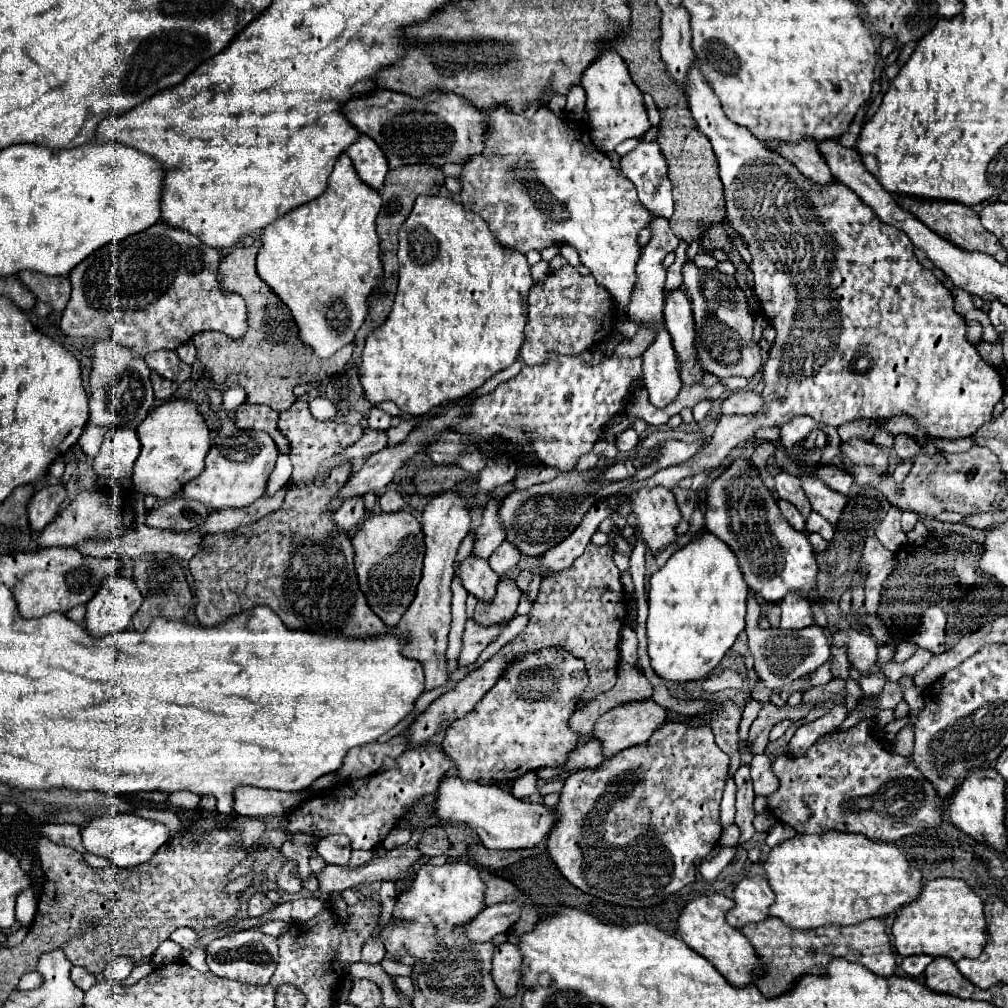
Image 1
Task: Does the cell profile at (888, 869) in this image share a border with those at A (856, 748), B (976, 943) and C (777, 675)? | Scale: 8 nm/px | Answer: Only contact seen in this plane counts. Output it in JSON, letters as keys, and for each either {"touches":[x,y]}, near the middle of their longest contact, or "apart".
{"A":{"touches":[848,832]},"B":{"touches":[914,901]},"C":"apart"}

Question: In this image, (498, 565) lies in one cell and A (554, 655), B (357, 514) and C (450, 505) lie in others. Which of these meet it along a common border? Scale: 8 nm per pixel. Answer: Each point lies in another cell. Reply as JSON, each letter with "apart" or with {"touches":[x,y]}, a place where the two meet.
{"A":"apart","B":"apart","C":"apart"}

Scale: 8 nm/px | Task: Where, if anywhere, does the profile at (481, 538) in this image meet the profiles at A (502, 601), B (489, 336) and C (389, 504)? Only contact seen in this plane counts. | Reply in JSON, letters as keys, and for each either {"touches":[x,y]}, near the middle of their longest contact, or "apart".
{"A":"apart","B":"apart","C":"apart"}

